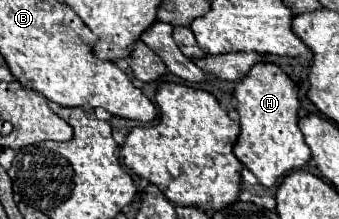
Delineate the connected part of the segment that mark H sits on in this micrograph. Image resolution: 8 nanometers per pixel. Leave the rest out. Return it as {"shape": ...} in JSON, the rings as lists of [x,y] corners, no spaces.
{"shape":[[[257,64],[245,80],[235,86],[237,112],[241,134],[233,148],[239,162],[249,168],[263,186],[271,188],[277,180],[293,170],[303,168],[311,150],[303,140],[303,134],[297,126],[299,122],[299,88],[297,84],[277,66],[277,64]]]}

